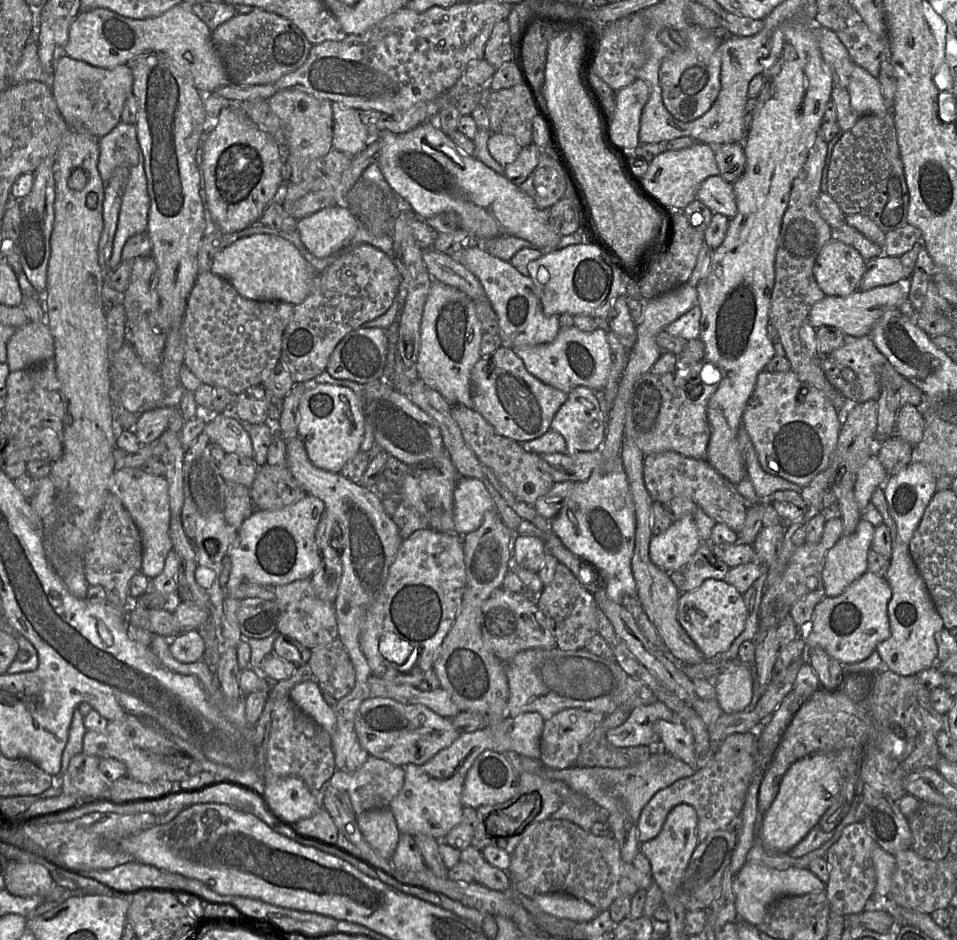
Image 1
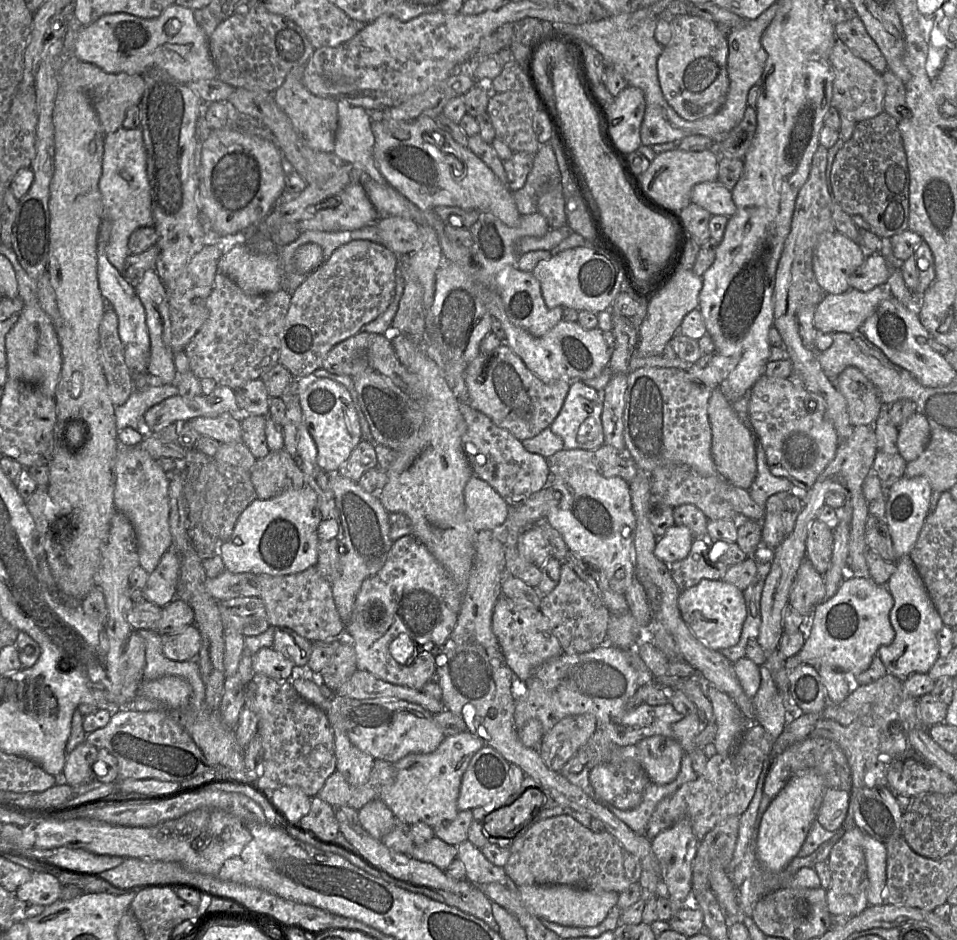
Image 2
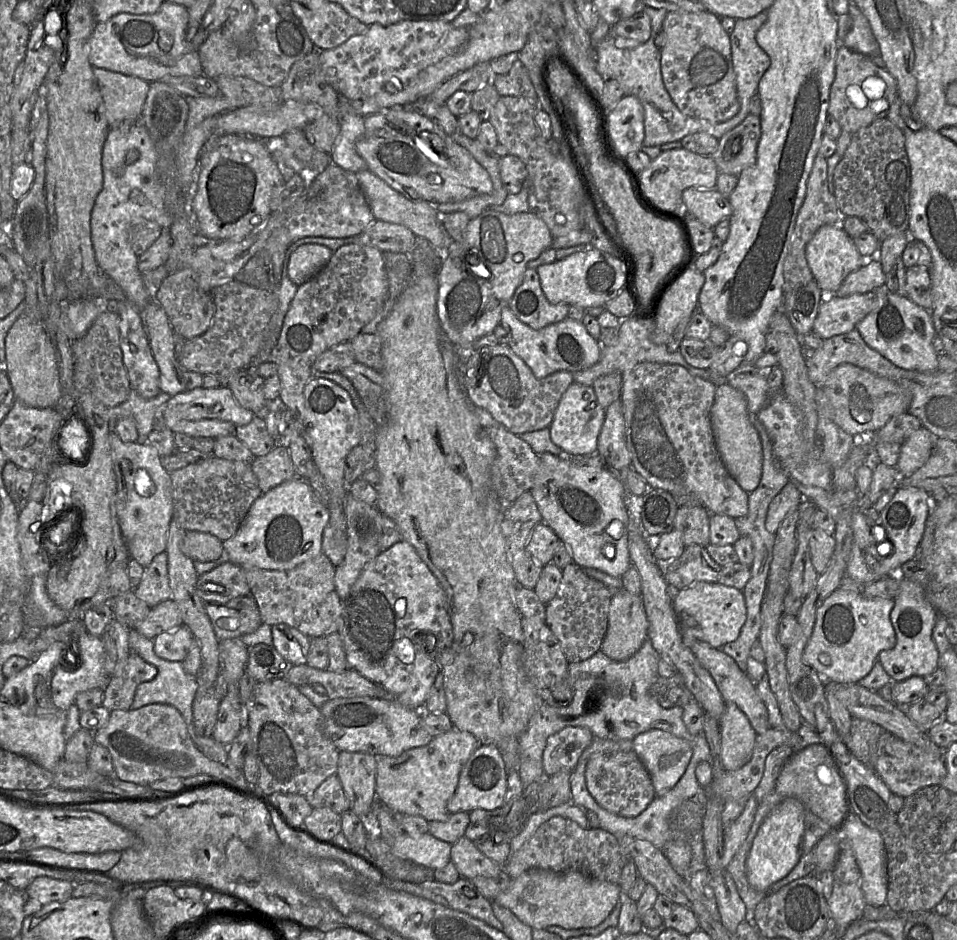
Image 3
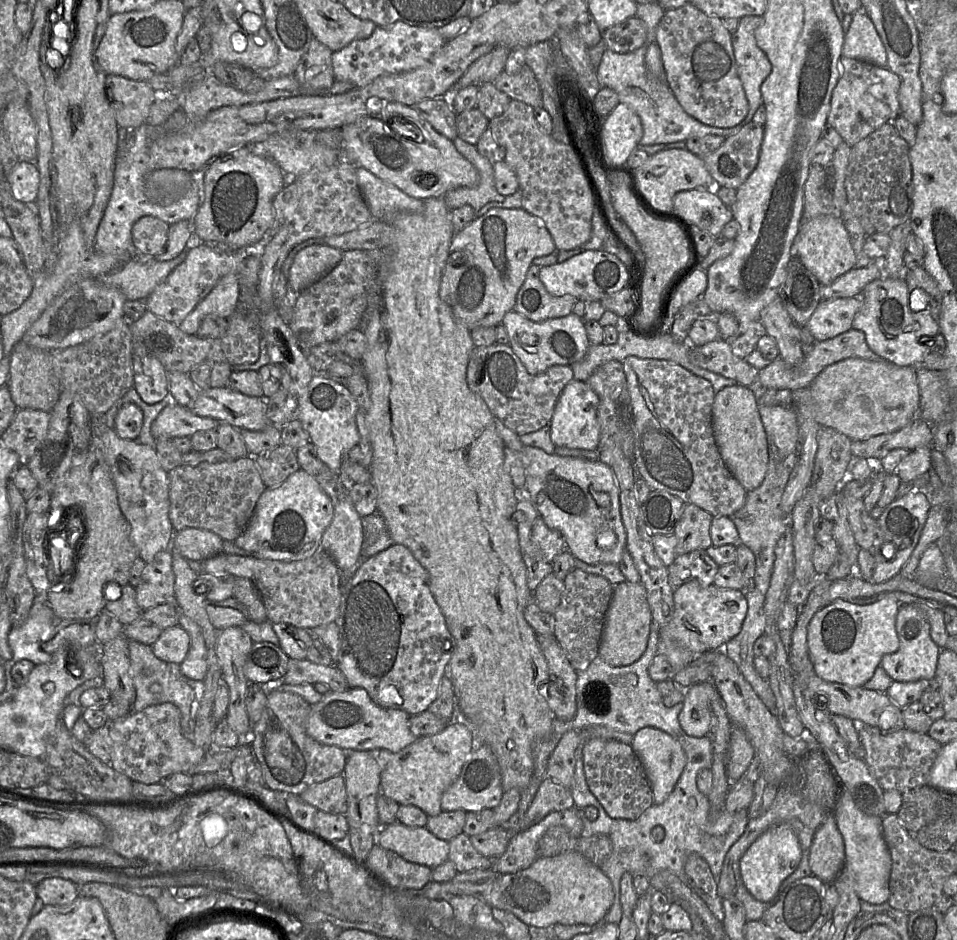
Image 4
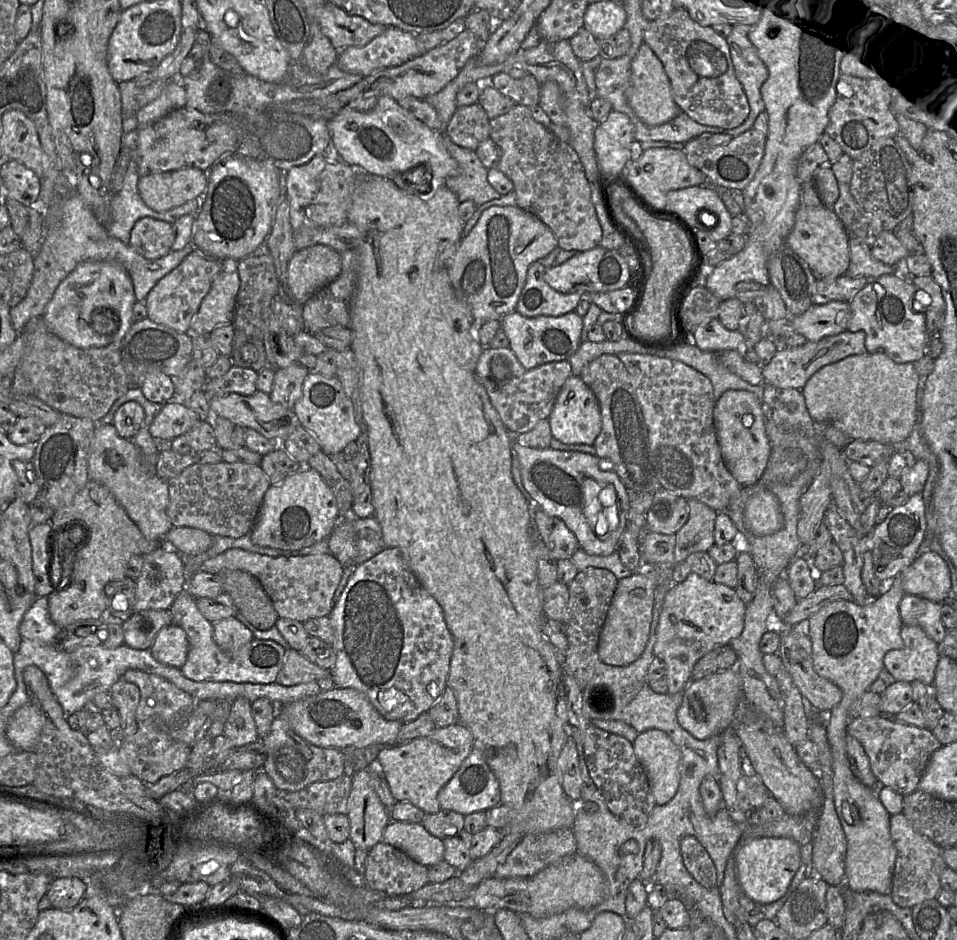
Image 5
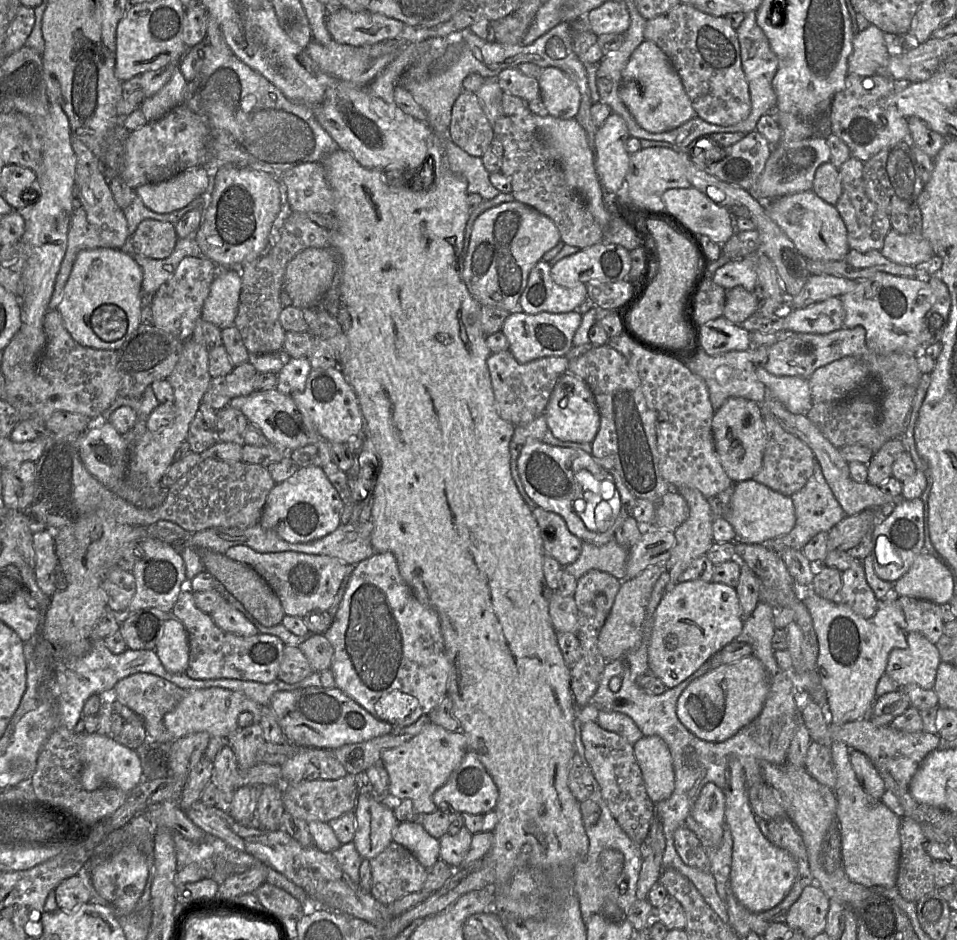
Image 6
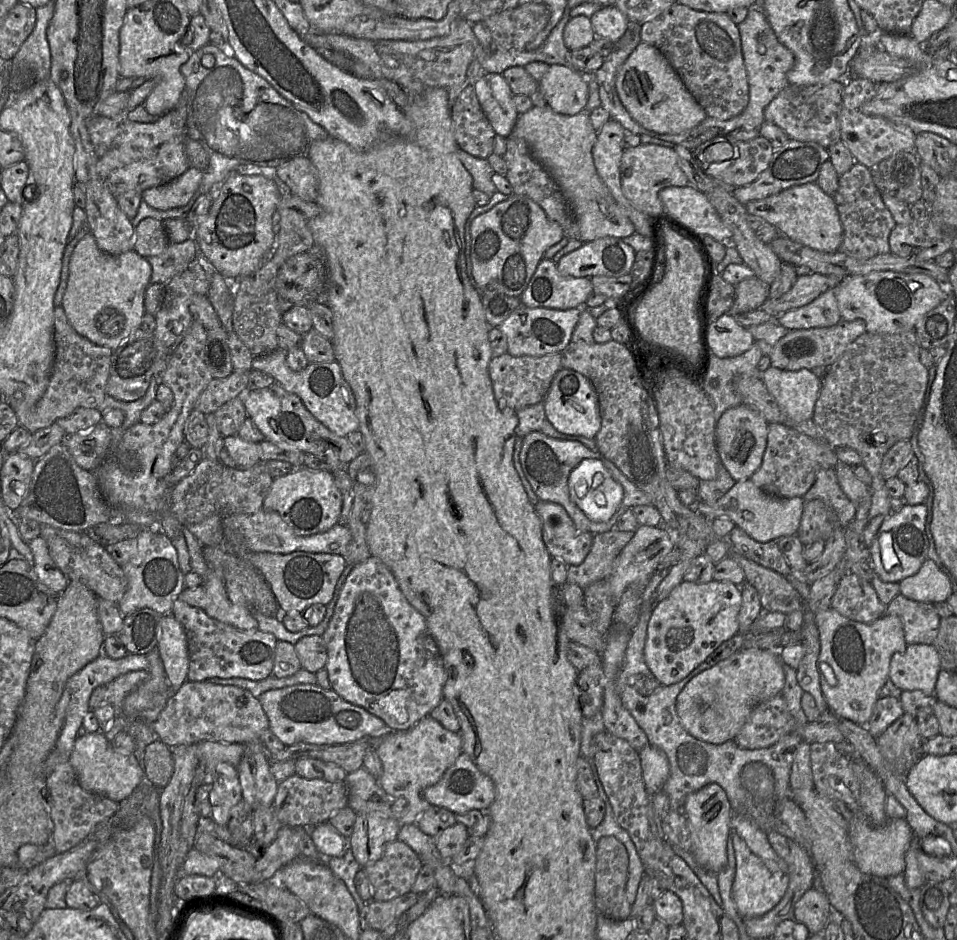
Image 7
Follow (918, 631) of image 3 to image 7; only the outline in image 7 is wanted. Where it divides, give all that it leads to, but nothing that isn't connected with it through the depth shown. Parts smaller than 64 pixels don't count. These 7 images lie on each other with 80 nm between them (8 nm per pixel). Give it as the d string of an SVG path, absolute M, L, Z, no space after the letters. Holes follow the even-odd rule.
M909 644L904 652L892 656L889 679L902 691L919 690L927 695L935 695L935 685L941 669L939 653L933 644Z

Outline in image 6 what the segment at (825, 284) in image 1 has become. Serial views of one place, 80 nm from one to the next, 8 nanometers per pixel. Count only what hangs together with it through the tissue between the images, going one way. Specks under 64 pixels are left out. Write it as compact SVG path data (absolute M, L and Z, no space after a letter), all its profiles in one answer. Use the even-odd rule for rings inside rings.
M813 190L789 194L769 201L766 211L806 259L837 261L844 258L850 250L847 230L836 206L822 200Z

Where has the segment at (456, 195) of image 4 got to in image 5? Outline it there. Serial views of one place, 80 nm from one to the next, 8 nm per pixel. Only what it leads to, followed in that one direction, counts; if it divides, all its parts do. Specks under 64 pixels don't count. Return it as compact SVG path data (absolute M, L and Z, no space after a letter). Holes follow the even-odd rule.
M443 134L445 146L449 154L457 161L458 173L446 179L445 185L453 191L460 202L473 201L477 207L498 199L502 195L489 183L488 171L476 151L455 144L450 137Z

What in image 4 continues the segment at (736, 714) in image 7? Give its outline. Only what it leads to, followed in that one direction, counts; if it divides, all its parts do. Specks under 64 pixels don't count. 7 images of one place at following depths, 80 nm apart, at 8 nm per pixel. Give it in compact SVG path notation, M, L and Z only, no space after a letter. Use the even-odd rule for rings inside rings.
M712 681L697 683L684 692L684 705L678 718L684 732L692 737L703 737L710 733L710 703L717 689Z

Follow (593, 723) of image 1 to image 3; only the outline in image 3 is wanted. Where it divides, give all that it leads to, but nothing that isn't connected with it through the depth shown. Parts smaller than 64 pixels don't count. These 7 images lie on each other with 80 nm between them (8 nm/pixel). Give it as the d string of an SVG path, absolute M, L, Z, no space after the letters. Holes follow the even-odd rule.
M579 726L565 727L549 736L542 756L546 776L552 776L562 769L574 770L593 737L589 729Z

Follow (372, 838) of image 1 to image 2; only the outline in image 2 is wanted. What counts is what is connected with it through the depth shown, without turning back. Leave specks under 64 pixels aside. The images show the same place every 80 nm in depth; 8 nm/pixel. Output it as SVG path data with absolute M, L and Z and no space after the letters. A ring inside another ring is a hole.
M380 799L369 801L358 810L358 820L368 834L380 841L395 825L394 814Z

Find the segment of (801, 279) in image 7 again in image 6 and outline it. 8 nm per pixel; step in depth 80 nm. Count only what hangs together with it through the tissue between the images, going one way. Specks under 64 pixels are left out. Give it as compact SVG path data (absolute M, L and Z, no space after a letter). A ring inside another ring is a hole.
M811 274L802 290L786 299L789 308L803 308L853 291L859 281L832 275Z

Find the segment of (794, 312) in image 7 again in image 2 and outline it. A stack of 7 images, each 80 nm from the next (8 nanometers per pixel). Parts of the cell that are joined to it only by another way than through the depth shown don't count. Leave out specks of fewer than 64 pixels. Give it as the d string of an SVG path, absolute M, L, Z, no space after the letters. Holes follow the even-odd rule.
M886 286L868 292L850 289L844 294L826 294L816 306L814 327L830 334L856 332L879 304L890 297Z

